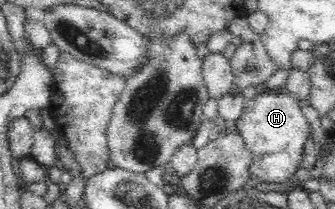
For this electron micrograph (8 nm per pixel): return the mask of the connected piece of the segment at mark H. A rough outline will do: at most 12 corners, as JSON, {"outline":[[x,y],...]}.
{"outline":[[260,90],[232,123],[250,179],[301,171],[310,124],[290,93]]}

